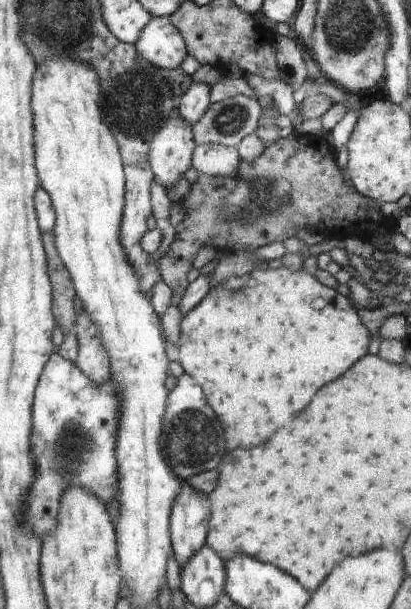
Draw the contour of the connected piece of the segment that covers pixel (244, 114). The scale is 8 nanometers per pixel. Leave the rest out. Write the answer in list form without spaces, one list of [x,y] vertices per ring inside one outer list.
[[[240,94],[212,103],[192,126],[197,145],[235,147],[244,137],[253,134],[263,113],[257,100]]]

